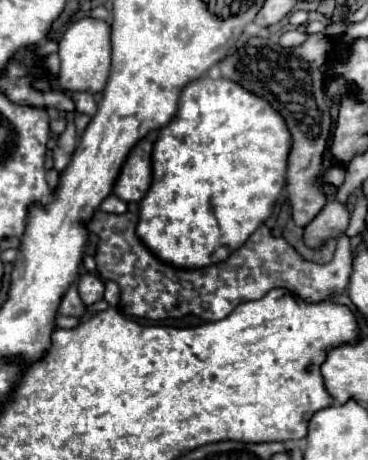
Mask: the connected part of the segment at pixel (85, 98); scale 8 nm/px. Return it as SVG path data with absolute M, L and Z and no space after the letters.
M75 92L71 98L73 98L73 102L75 102L75 112L89 114L89 116L95 114L97 104L95 104L95 100L93 100L93 96L91 96L89 92Z

